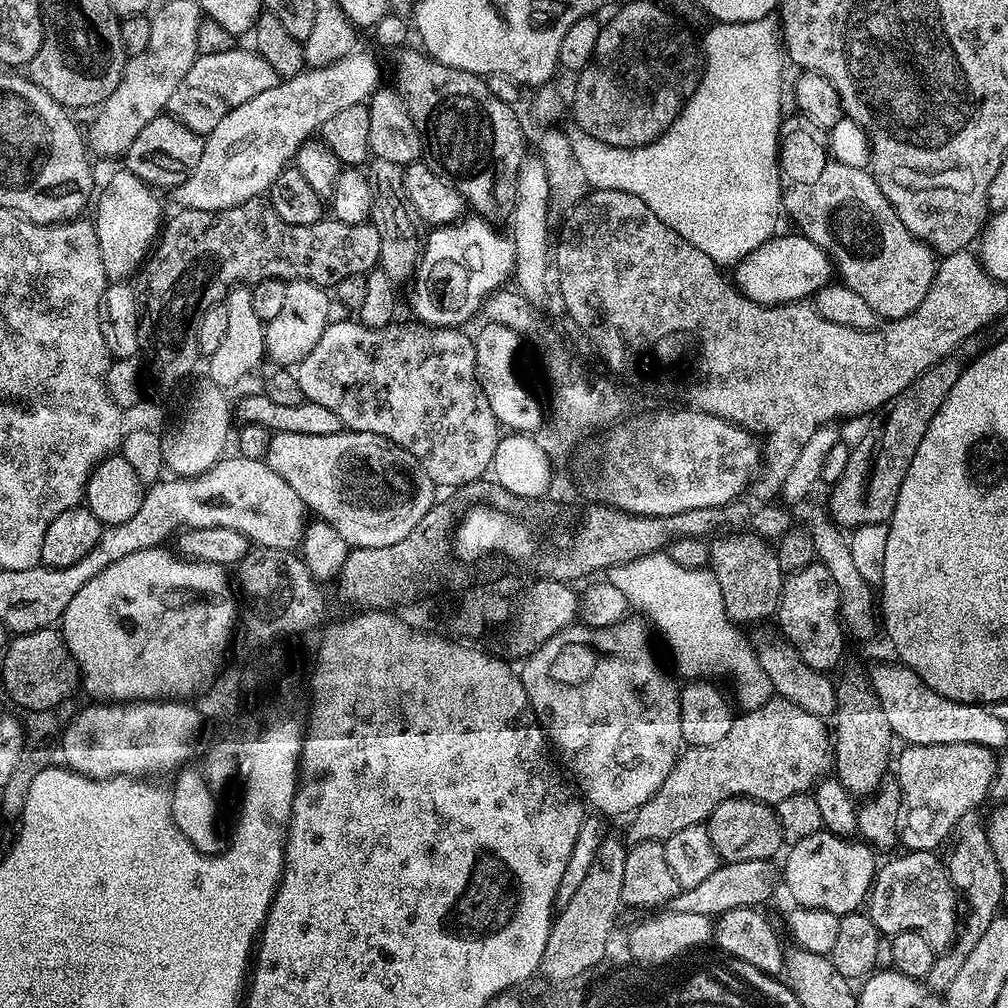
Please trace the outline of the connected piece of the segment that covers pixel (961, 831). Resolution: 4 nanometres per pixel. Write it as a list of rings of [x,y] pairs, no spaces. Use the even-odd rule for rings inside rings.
[[[965,818],[957,824],[958,844],[953,848],[950,858],[948,857],[947,869],[952,884],[964,895],[968,896],[968,904],[971,908],[966,924],[962,926],[955,942],[944,953],[937,955],[930,974],[925,976],[924,985],[929,992],[935,995],[947,993],[950,983],[954,980],[966,958],[973,952],[990,922],[998,914],[1001,902],[1001,894],[1006,887],[1006,878],[1001,874],[1000,867],[994,852],[990,849],[987,831],[973,818]]]

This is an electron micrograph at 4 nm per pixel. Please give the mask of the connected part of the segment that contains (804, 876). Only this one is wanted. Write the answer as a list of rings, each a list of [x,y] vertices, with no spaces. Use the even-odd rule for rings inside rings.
[[[821,830],[802,838],[787,850],[784,880],[795,905],[826,910],[842,917],[857,911],[865,903],[878,870],[875,851],[867,844]]]

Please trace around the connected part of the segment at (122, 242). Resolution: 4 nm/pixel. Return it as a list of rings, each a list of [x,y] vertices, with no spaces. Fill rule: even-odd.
[[[128,169],[118,170],[109,178],[101,194],[99,191],[94,206],[99,252],[102,254],[103,268],[112,282],[129,279],[143,265],[162,226],[160,204],[153,189]]]

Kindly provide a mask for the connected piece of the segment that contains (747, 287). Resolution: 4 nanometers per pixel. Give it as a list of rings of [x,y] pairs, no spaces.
[[[799,234],[780,235],[773,235],[771,240],[746,254],[734,268],[735,287],[759,304],[795,304],[815,297],[816,291],[834,276],[832,261],[817,244]]]

